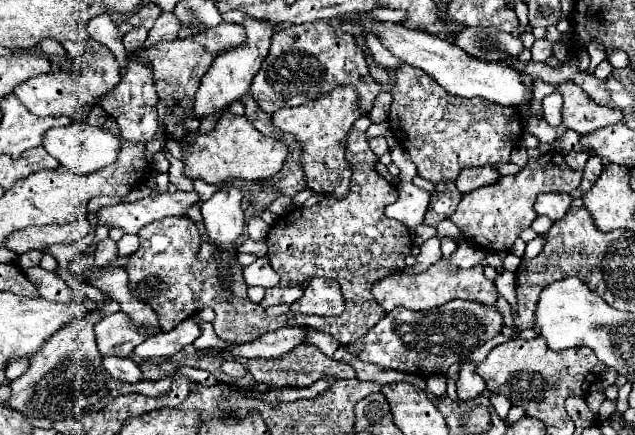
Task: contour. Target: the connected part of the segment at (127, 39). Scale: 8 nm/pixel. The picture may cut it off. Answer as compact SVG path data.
M132 28L130 32L126 32L124 34L124 46L126 46L126 50L128 52L132 52L132 50L136 50L136 48L140 48L140 46L144 46L144 42L146 42L146 36L148 36L148 30L146 28Z

